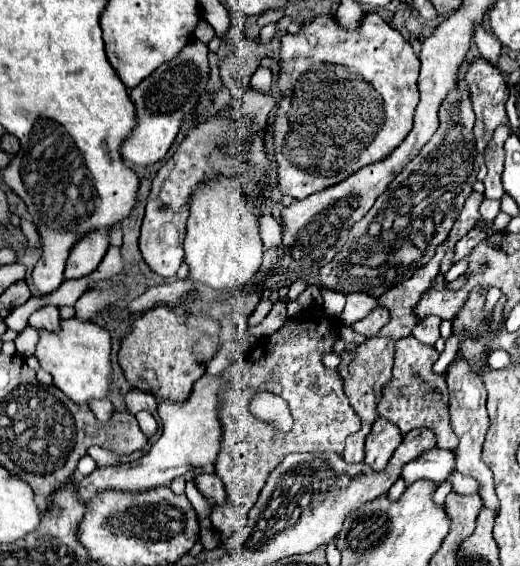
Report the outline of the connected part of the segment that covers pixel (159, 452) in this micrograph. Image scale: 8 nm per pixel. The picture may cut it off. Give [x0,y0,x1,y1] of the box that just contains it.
[76,374,222,506]

